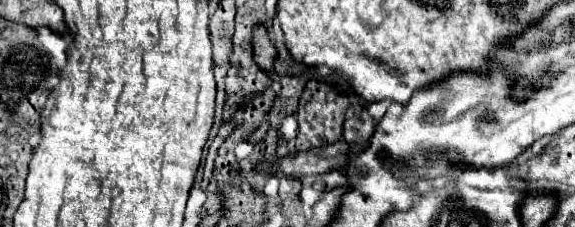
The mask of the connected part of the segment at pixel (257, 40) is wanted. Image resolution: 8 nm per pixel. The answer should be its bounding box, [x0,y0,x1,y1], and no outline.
[252,24,280,84]

